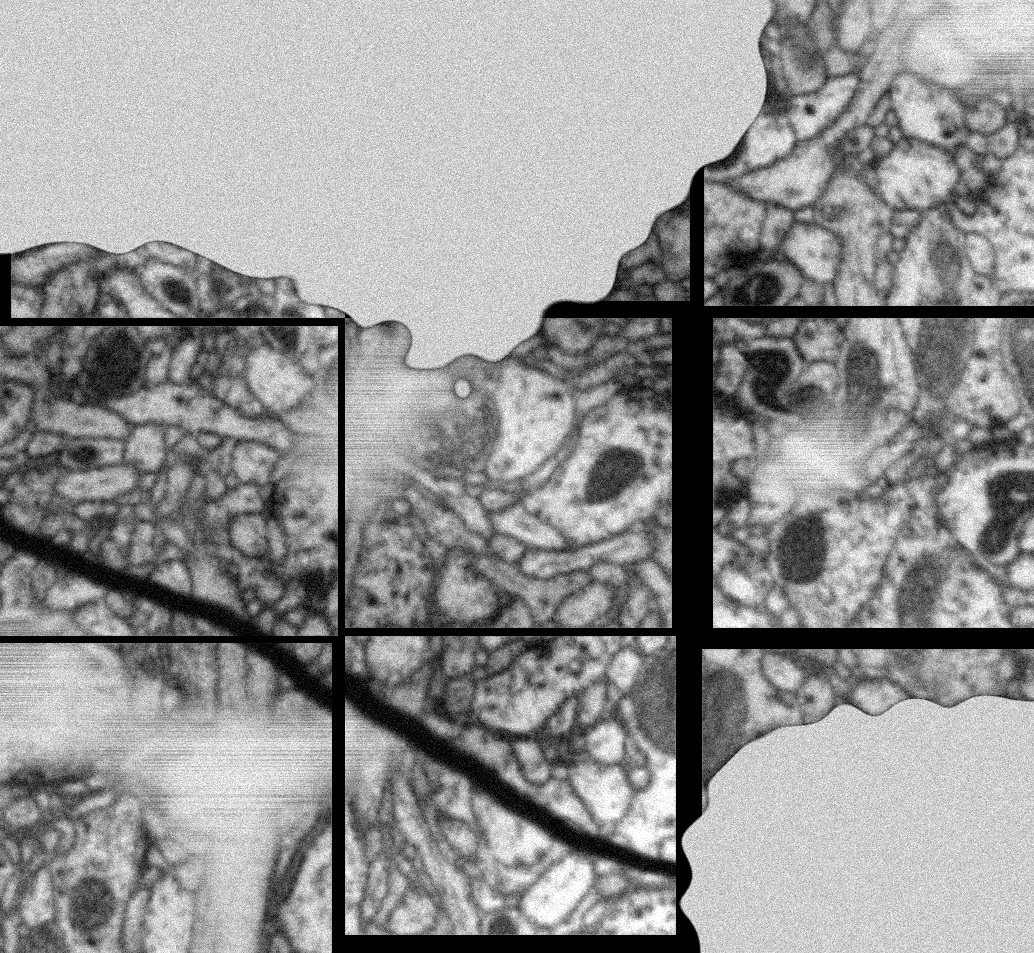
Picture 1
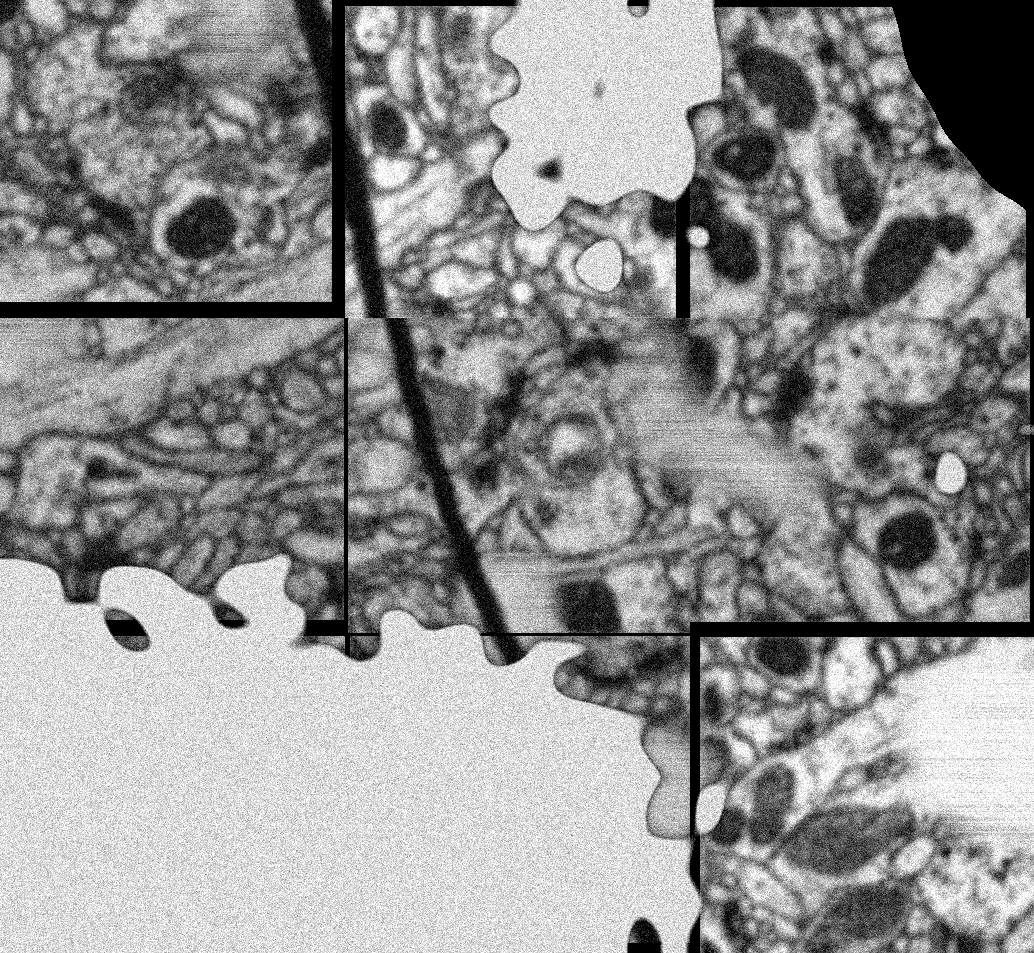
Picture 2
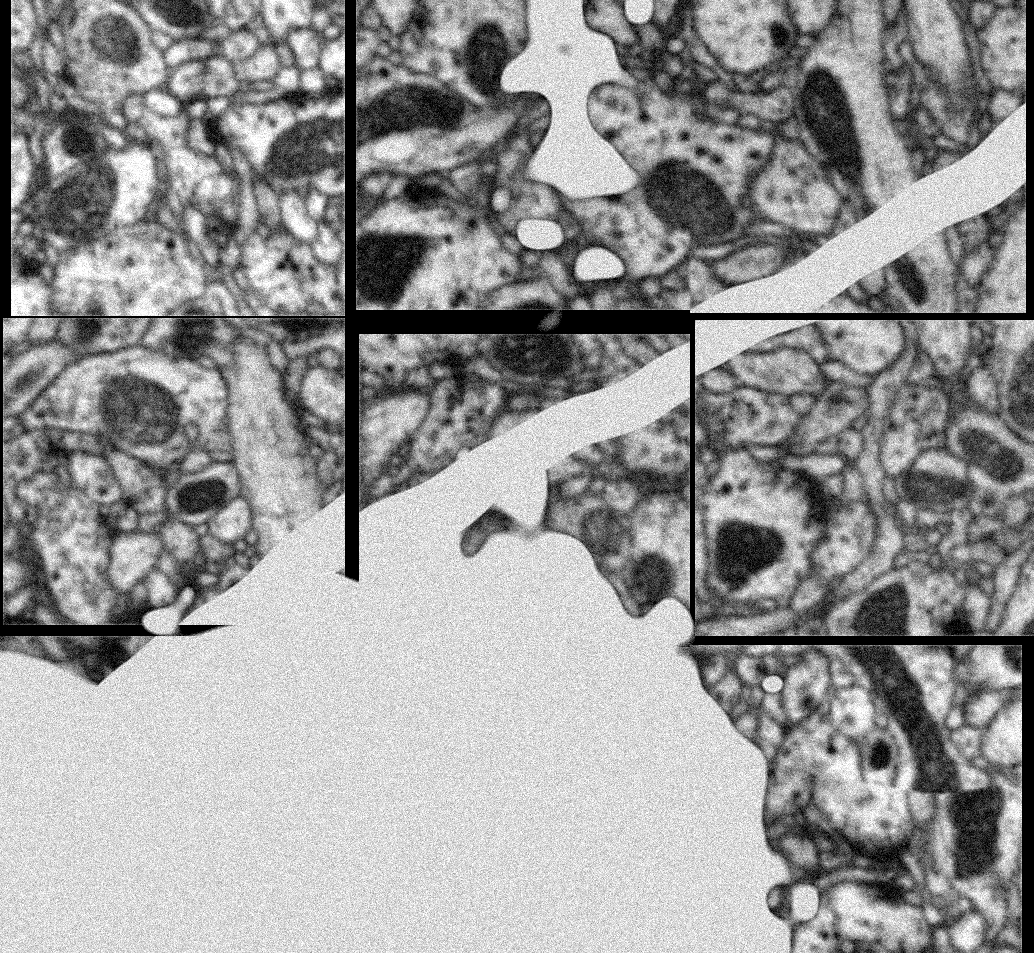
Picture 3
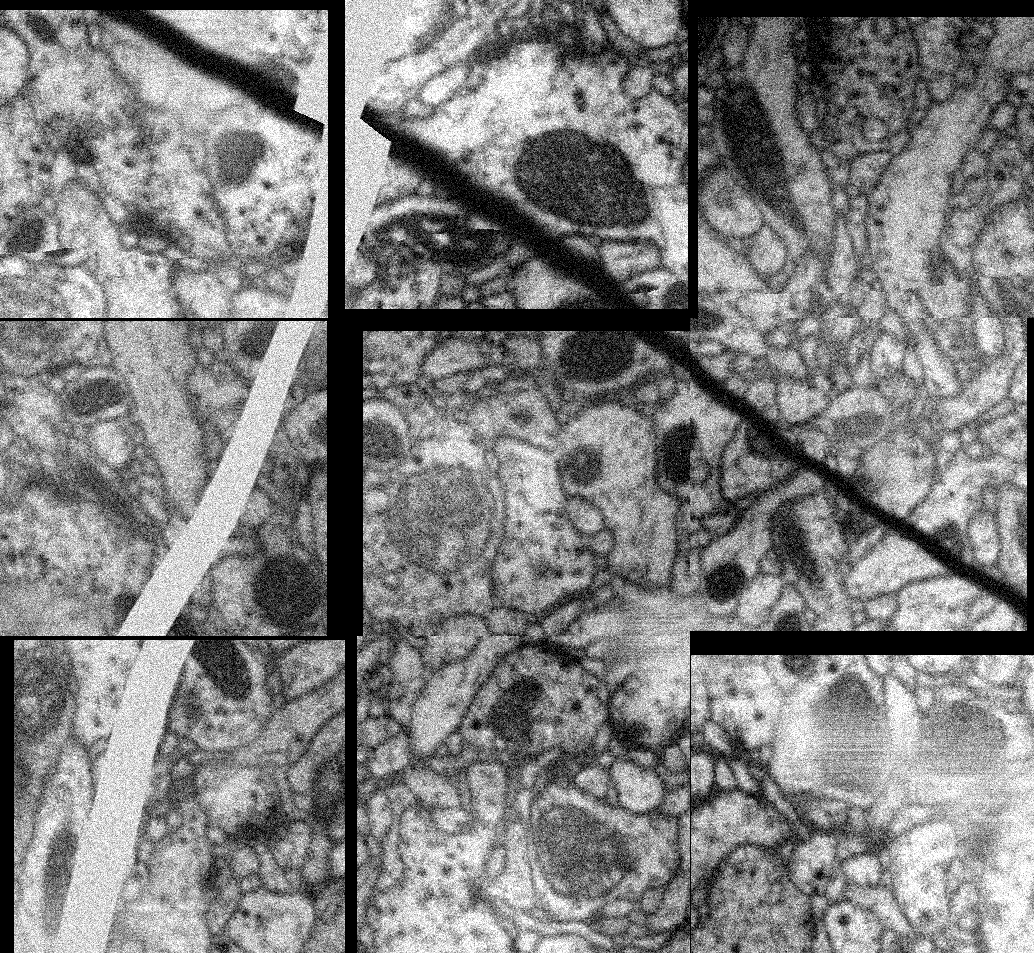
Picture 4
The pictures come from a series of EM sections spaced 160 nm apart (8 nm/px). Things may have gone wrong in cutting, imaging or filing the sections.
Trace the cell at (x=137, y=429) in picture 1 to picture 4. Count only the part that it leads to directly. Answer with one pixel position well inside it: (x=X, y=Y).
(x=111, y=440)

